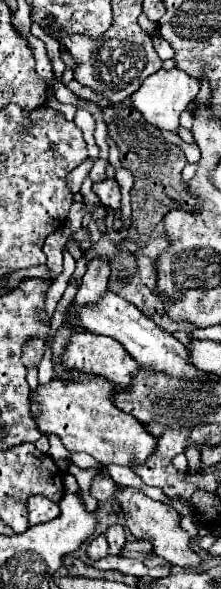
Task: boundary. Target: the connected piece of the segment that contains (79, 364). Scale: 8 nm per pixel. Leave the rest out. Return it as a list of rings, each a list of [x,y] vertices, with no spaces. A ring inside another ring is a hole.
[[[76,332],[70,338],[70,346],[66,346],[66,352],[62,356],[62,362],[66,364],[66,368],[76,368],[80,372],[106,378],[108,382],[112,382],[116,386],[120,384],[122,388],[128,388],[130,386],[132,374],[138,372],[138,368],[140,368],[138,362],[134,362],[134,358],[130,358],[130,354],[126,352],[124,346],[120,346],[112,338],[90,334],[90,332]]]

